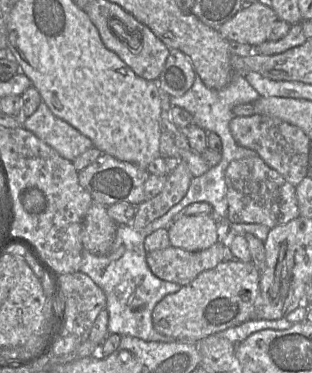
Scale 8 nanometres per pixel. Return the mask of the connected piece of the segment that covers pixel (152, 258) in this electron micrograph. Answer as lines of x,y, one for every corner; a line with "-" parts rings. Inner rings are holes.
221,240
201,251
187,251
170,245
165,249
148,252
146,262
159,279
184,286
201,272
223,262
223,249

